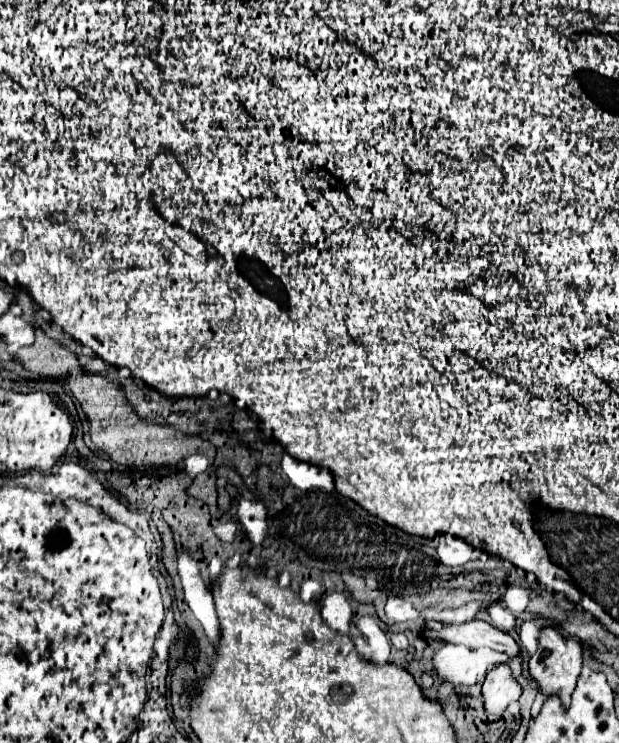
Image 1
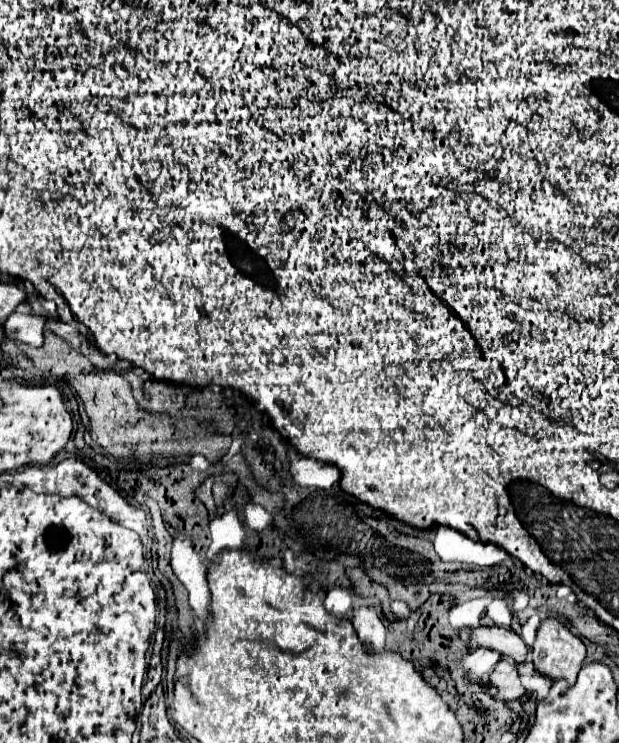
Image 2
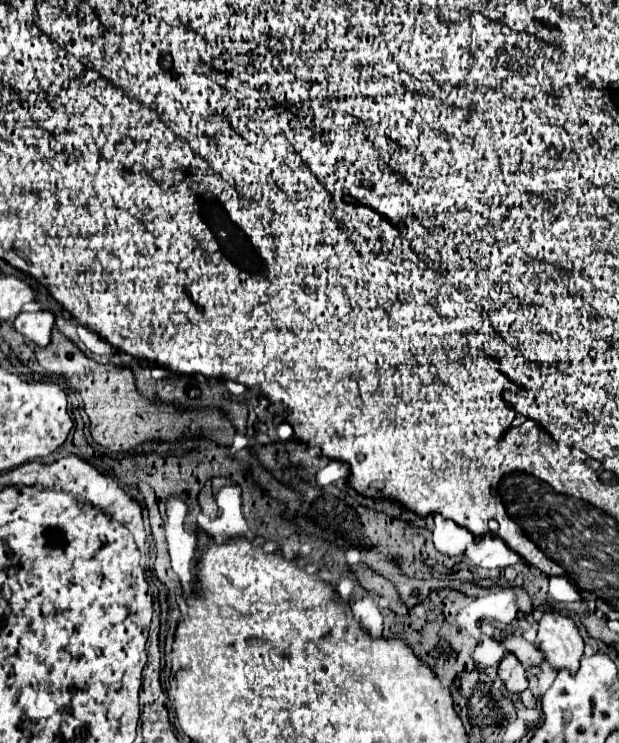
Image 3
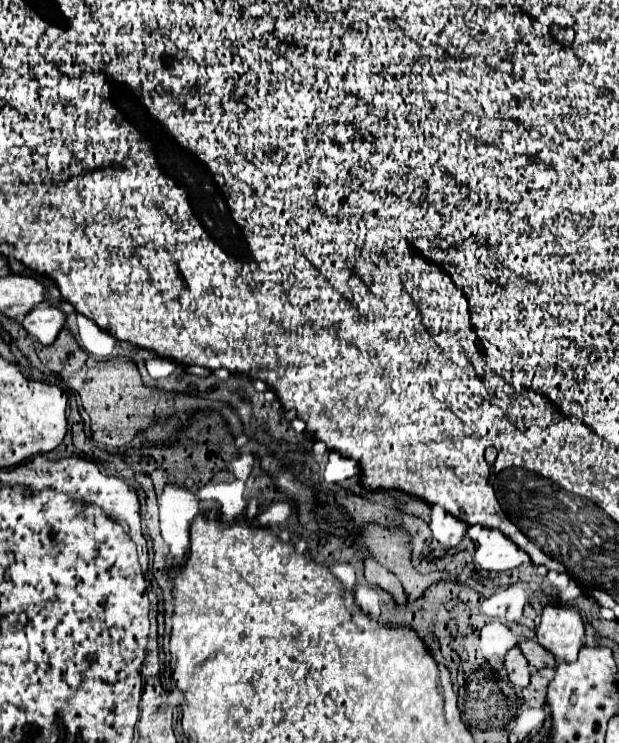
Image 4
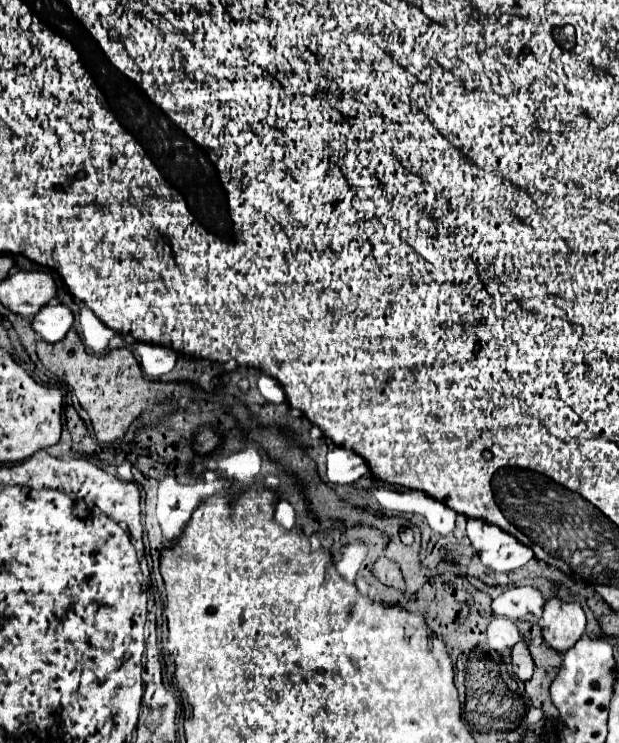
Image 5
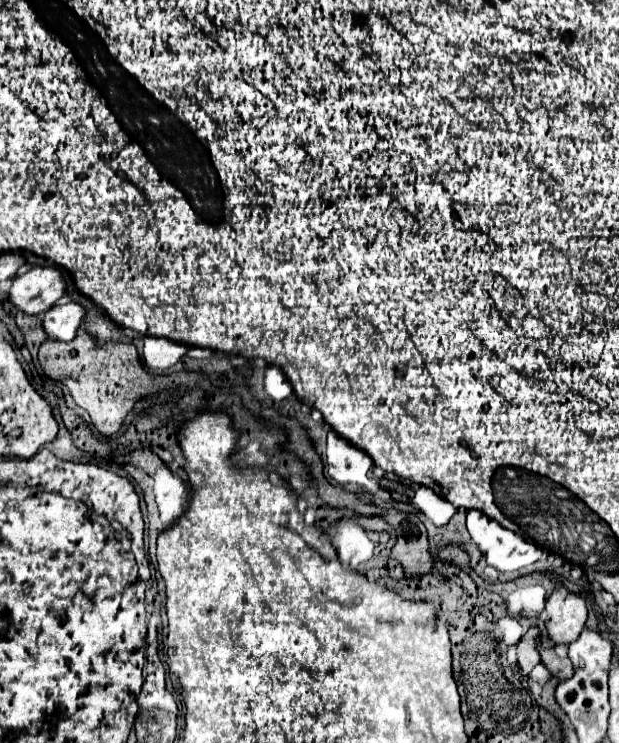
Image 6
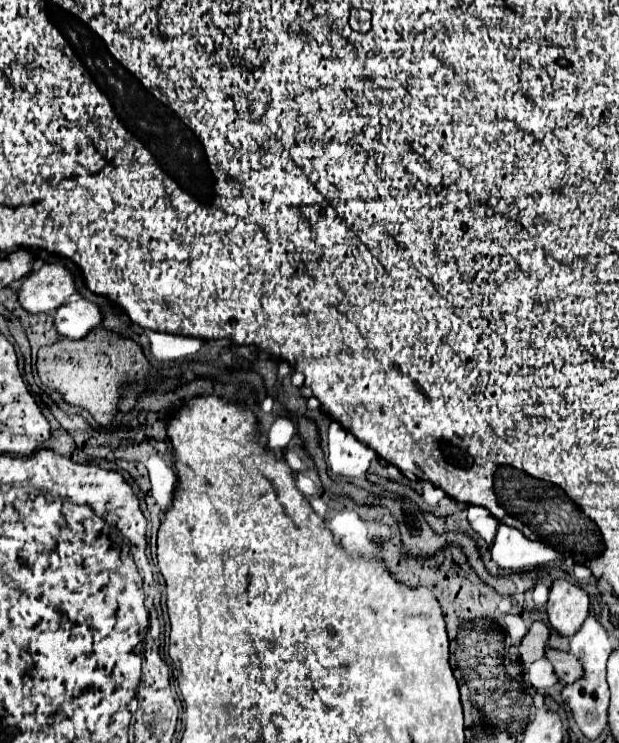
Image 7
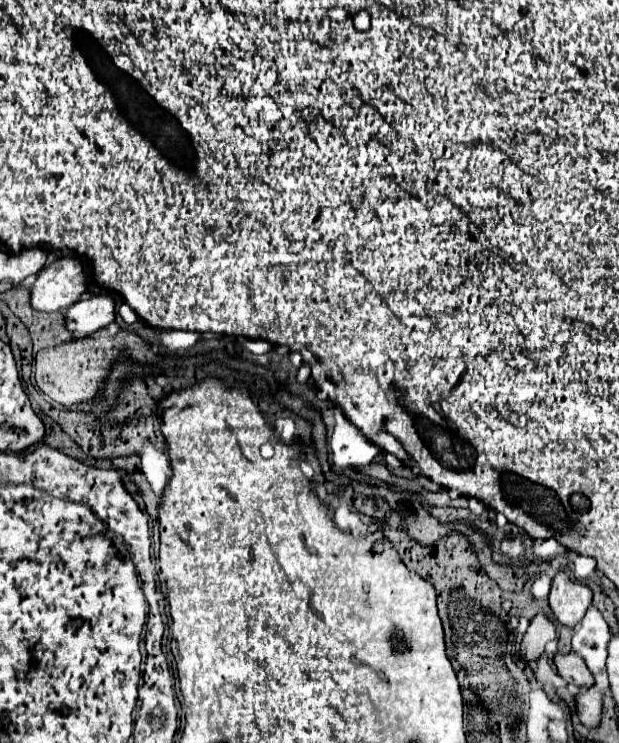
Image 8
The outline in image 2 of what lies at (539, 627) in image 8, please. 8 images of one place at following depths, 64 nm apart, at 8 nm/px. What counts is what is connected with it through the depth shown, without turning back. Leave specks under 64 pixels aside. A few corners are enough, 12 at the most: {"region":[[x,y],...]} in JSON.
{"region":[[498,662],[490,674],[494,698],[502,702],[524,696],[514,662]]}

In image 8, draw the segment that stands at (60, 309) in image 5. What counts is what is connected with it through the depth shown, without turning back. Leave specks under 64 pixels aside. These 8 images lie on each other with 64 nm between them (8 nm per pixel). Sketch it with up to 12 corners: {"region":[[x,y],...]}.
{"region":[[94,296],[72,304],[64,324],[90,336],[114,320],[114,298]]}

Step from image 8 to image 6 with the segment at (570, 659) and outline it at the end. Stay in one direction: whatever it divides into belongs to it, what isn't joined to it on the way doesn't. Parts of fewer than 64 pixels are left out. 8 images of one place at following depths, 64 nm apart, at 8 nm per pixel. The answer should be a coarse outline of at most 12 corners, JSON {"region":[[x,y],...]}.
{"region":[[538,646],[542,664],[560,680],[572,676],[568,658],[558,658],[552,646]]}

